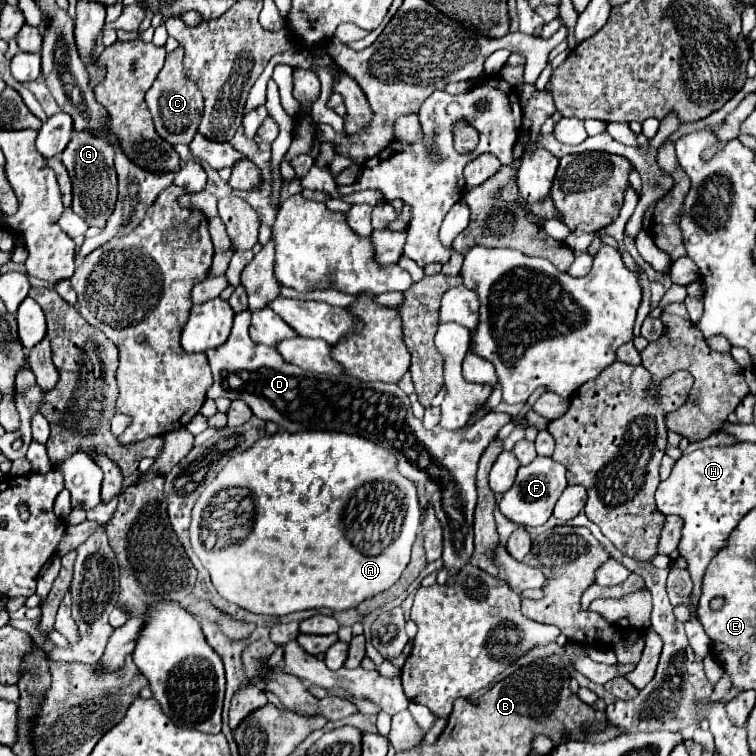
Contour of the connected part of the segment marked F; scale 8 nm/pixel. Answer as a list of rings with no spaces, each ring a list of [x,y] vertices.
[[[538,456],[528,466],[520,466],[514,486],[504,494],[502,502],[498,504],[500,512],[520,526],[540,526],[552,516],[552,508],[566,486],[568,482],[566,482],[564,466],[548,456]]]

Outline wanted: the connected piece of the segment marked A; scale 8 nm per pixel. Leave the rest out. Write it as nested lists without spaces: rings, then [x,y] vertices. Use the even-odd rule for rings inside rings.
[[[280,430],[274,436],[260,438],[246,452],[236,454],[224,466],[218,478],[204,490],[204,494],[200,494],[192,510],[190,542],[196,556],[202,560],[204,568],[210,572],[212,584],[218,590],[218,594],[240,608],[246,608],[254,614],[272,614],[272,616],[284,616],[290,612],[310,610],[310,608],[330,608],[336,612],[344,612],[344,610],[356,608],[362,600],[388,590],[400,578],[400,574],[410,562],[410,548],[416,540],[420,522],[422,522],[422,508],[418,502],[416,484],[404,478],[396,470],[396,456],[388,454],[382,446],[368,442],[366,438],[344,434],[344,432],[302,430],[302,432],[290,434],[286,430]]]

